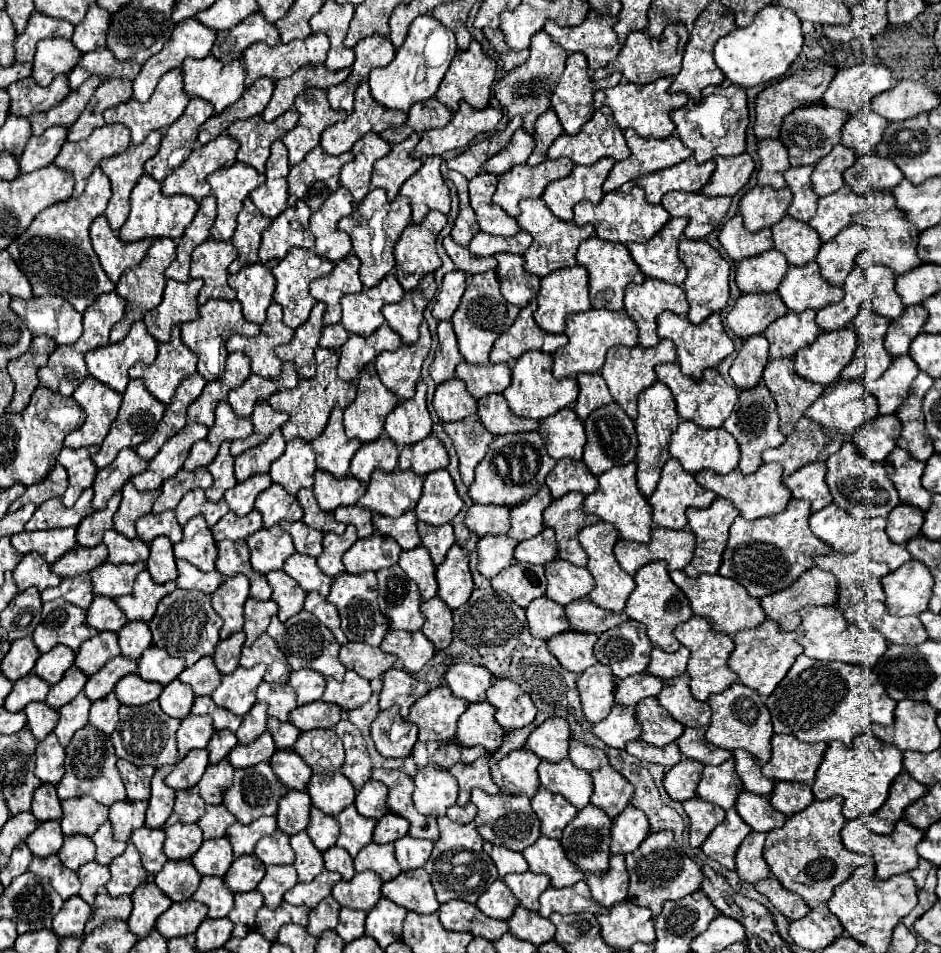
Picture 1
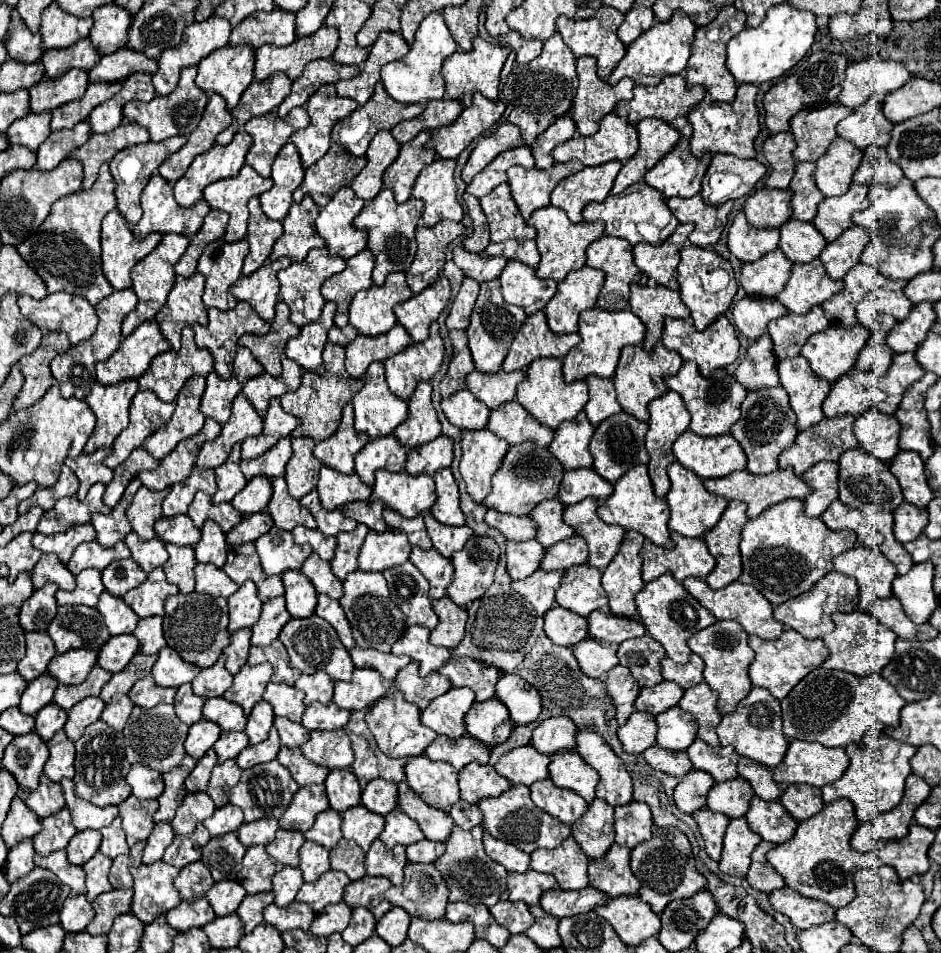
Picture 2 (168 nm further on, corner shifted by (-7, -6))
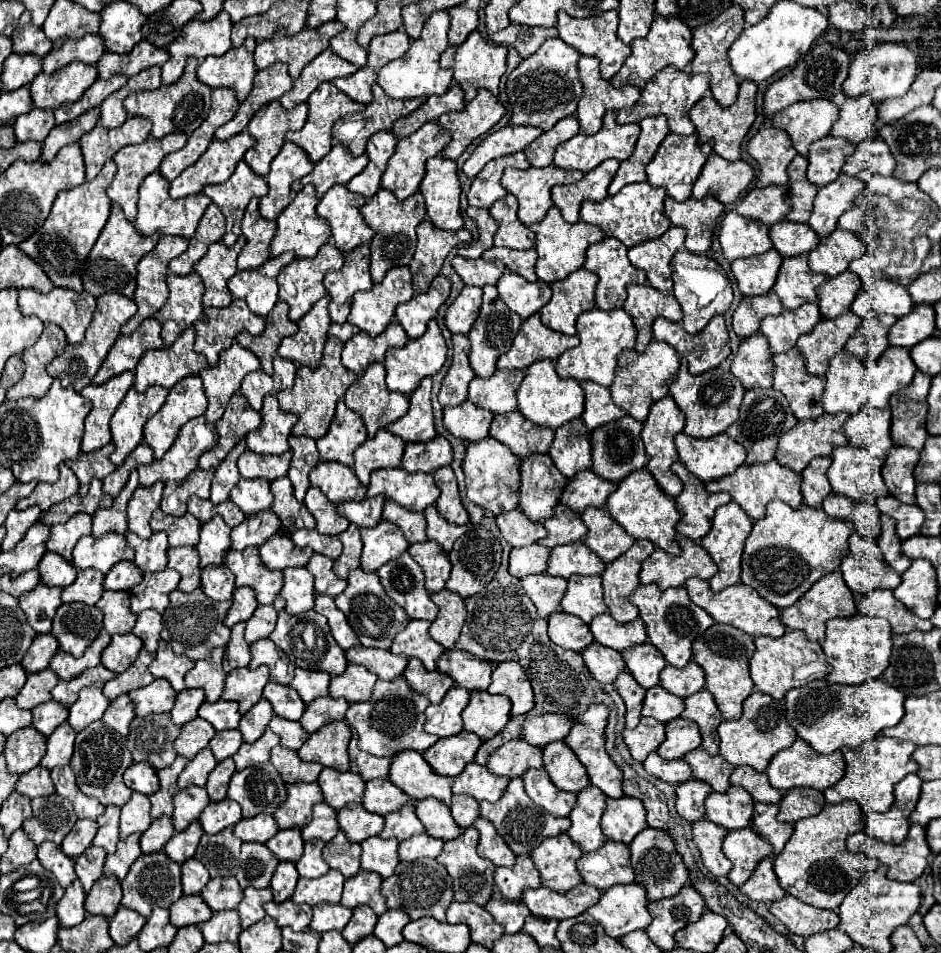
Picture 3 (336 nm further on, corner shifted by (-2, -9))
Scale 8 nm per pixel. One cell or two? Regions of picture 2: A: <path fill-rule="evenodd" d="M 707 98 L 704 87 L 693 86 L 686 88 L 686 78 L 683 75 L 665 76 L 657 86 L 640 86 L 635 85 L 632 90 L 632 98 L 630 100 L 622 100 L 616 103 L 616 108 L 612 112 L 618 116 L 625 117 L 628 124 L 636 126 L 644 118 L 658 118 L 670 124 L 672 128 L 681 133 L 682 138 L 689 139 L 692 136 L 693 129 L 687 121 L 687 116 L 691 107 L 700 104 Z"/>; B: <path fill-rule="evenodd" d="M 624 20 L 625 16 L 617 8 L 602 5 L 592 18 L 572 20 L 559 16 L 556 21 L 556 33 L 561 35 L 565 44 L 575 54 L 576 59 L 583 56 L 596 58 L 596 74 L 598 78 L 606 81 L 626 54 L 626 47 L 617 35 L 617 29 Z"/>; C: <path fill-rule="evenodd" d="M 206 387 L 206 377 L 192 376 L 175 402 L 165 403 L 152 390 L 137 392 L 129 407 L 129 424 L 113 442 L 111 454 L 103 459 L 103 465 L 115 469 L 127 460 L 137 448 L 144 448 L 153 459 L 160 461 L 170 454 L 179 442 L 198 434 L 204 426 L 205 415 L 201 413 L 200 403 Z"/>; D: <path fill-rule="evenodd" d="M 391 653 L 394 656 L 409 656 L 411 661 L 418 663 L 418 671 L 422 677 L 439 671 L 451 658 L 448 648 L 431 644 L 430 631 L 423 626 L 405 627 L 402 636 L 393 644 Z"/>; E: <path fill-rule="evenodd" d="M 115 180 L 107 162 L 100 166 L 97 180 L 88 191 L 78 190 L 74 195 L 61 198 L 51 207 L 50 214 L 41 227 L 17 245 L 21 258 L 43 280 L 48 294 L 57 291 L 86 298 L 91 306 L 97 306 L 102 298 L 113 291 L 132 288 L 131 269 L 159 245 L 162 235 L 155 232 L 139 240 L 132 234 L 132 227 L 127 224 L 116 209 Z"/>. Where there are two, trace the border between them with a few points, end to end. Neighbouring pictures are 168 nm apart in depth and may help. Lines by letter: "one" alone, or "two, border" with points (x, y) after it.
A: one
B: one
C: two, border (175, 402), (174, 411), (170, 417), (142, 444), (142, 447)
D: one
E: two, border (115, 209), (112, 209), (102, 219), (99, 235), (102, 274), (114, 290)

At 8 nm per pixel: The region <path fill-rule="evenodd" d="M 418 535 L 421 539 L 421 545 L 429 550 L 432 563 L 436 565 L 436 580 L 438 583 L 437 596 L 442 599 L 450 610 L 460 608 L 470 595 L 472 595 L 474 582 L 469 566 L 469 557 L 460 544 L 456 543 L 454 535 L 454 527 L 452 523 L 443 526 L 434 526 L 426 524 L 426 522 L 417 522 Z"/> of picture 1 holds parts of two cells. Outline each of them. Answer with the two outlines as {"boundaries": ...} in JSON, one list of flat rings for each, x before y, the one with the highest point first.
{"boundaries":[[[418,521,417,530,421,545,429,550,432,563,438,567,441,562,444,562,448,550,456,543,453,524,434,526]],[[454,543,444,562,436,567,437,596,453,611,468,601,473,592,474,582,468,559,466,549]]]}

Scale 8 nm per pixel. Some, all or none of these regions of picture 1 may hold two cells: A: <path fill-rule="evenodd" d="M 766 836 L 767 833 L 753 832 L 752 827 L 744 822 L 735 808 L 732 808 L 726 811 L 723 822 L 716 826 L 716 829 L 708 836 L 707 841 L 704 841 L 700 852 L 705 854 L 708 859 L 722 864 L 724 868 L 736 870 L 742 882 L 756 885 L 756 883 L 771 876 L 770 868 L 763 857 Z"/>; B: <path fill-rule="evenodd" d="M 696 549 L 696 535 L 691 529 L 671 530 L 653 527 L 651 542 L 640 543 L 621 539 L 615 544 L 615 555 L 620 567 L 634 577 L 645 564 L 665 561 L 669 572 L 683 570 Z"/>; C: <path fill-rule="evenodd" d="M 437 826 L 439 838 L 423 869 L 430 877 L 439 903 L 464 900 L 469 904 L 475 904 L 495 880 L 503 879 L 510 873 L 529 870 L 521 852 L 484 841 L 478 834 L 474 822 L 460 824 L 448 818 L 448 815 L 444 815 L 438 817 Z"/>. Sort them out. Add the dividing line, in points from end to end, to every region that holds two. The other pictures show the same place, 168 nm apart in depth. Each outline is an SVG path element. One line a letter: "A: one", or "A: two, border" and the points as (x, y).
A: two, border (752, 831), (739, 843), (734, 859), (735, 869)
B: one
C: two, border (485, 841), (482, 844), (483, 849), (489, 855), (500, 878)

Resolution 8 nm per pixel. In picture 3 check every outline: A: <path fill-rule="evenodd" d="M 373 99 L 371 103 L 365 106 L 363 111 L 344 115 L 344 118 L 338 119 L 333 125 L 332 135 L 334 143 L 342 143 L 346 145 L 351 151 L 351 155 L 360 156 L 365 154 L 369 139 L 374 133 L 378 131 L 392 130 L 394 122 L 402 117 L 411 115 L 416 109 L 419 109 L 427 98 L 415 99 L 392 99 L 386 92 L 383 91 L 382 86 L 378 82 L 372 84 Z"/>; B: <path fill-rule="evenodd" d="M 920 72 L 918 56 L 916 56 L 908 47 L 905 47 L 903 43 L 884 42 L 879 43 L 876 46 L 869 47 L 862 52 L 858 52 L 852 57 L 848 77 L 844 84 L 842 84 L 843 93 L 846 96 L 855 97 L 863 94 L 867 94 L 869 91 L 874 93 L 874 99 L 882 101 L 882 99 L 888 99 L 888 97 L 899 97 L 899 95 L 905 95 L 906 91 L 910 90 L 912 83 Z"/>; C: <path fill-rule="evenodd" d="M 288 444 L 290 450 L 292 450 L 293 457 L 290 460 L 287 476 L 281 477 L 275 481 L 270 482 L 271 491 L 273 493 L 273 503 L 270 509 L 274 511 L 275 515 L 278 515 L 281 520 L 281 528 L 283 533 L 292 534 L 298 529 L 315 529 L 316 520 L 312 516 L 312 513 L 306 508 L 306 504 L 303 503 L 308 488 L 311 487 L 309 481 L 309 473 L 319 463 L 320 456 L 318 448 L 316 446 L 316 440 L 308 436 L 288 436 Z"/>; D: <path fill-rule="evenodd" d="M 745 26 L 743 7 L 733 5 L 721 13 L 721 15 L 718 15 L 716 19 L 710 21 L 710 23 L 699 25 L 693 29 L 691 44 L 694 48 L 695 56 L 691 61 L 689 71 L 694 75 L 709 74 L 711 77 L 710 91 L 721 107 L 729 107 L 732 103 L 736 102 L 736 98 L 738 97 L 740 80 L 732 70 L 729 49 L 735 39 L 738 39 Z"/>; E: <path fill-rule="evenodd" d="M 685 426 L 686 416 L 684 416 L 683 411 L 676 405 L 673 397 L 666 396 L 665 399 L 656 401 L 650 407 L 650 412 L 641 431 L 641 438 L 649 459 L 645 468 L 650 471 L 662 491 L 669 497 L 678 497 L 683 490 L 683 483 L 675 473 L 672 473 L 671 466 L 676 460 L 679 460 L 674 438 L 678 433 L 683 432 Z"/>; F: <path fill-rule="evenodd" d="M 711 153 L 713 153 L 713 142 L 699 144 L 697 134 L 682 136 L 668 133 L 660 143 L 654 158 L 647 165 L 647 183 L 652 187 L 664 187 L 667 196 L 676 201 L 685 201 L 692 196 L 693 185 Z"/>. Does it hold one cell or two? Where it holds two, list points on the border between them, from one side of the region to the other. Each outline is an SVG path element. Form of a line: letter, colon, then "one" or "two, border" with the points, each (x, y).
A: one
B: one
C: two, border (286, 477), (291, 483), (293, 496), (302, 502)
D: one
E: one
F: one

